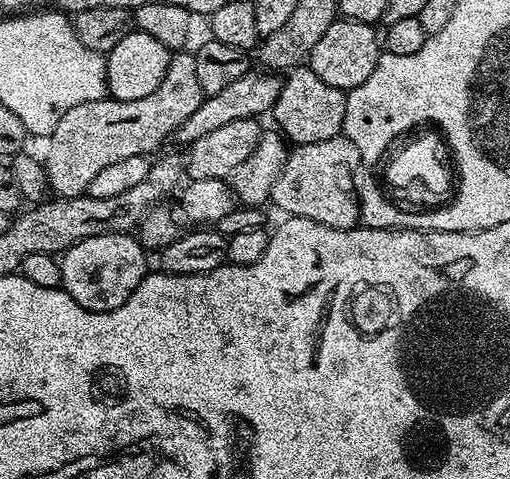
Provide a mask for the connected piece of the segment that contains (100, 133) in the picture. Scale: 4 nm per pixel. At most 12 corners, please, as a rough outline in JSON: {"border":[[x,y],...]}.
{"border":[[179,50],[153,94],[73,106],[49,137],[48,189],[81,196],[150,157],[201,106]]}

